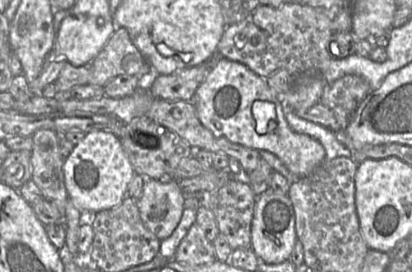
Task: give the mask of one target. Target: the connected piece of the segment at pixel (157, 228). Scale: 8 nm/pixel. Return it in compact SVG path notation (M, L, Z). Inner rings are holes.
M170 178L147 179L143 193L136 200L141 220L158 239L169 237L180 222L185 195Z

